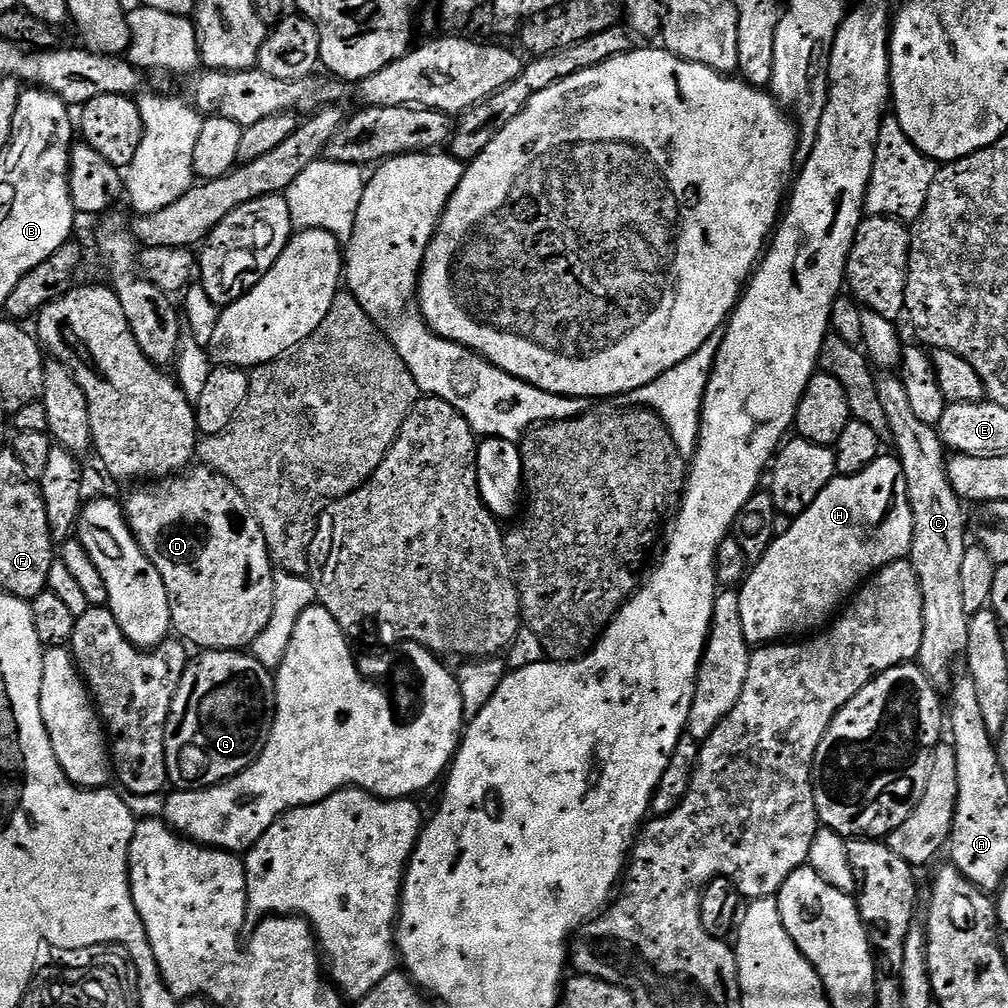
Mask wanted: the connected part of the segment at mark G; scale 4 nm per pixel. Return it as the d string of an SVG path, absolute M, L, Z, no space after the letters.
M204 650L199 655L182 674L164 735L168 782L173 789L181 792L209 788L250 767L262 754L276 717L275 675L266 666L262 666L262 662L258 662L255 656L244 650Z

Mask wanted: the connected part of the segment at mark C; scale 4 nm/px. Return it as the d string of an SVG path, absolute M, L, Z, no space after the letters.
M888 374L877 379L878 402L882 402L882 410L886 410L888 419L887 435L896 443L894 449L902 466L902 474L906 478L906 494L912 511L912 550L910 559L918 574L918 582L922 586L922 646L918 663L920 669L930 678L937 690L944 690L954 679L952 667L956 659L963 657L968 651L968 621L970 617L962 606L962 558L966 541L964 541L964 508L960 497L954 494L954 486L950 486L948 477L948 459L946 449L940 440L939 431L933 425L921 422L910 406L910 397L906 395L906 386L899 375Z

